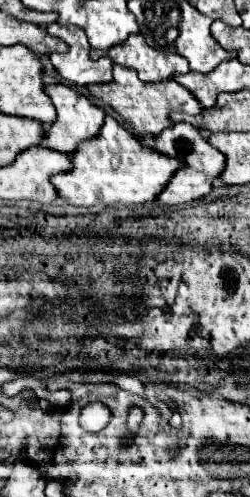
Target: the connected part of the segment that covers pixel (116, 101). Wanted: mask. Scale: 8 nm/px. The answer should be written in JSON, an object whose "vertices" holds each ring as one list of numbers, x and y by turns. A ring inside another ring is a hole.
{"vertices":[[113,66,113,84,97,84,97,86,89,86,87,90,107,102,117,114,121,114,121,118,133,126,133,130,139,136,159,136,163,130,171,128,173,122,169,120,171,112,189,112,189,114,199,114,203,110,203,106,197,102,197,98,185,90,181,84,177,84,175,80,167,80,161,84,145,84,137,78,137,72,133,68,125,68,125,66]]}

